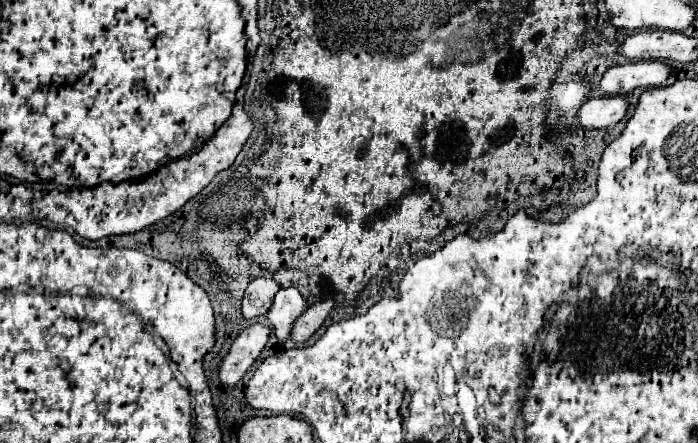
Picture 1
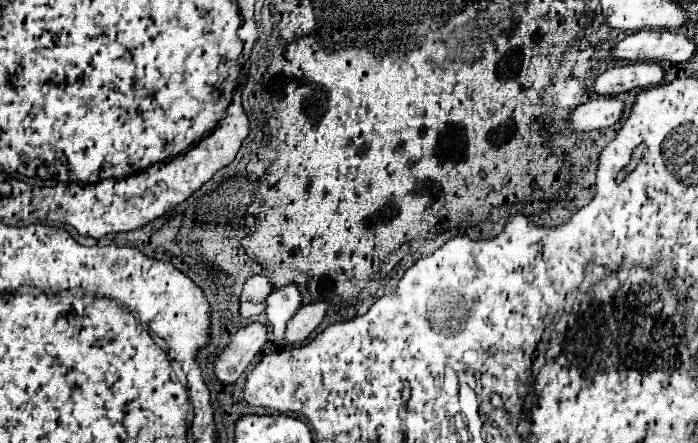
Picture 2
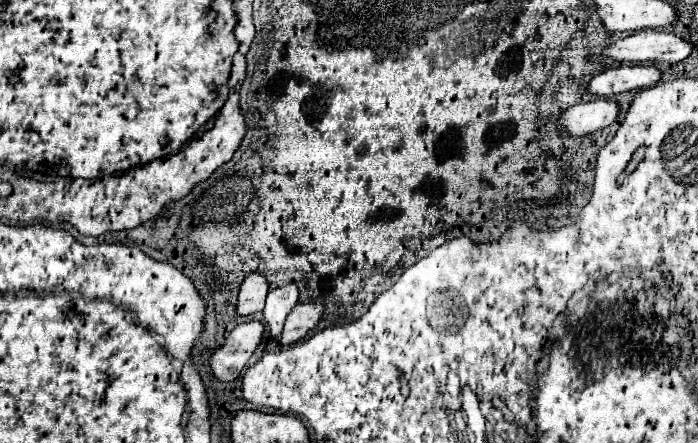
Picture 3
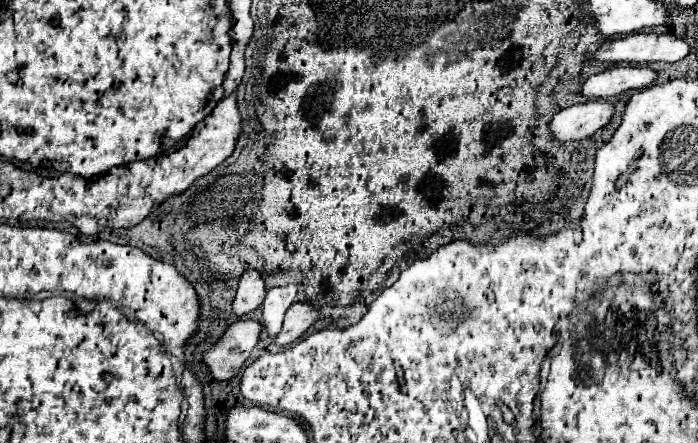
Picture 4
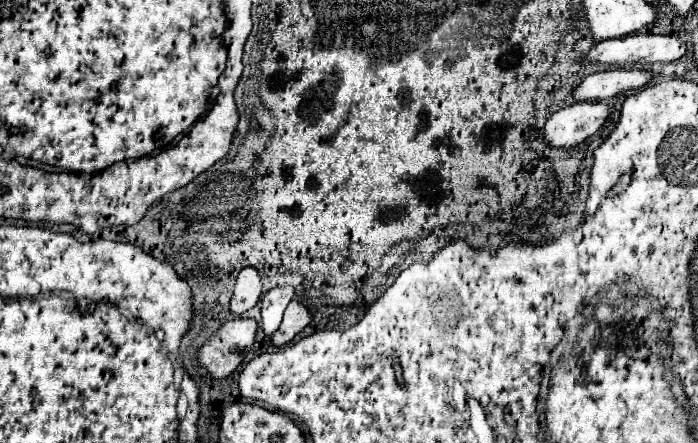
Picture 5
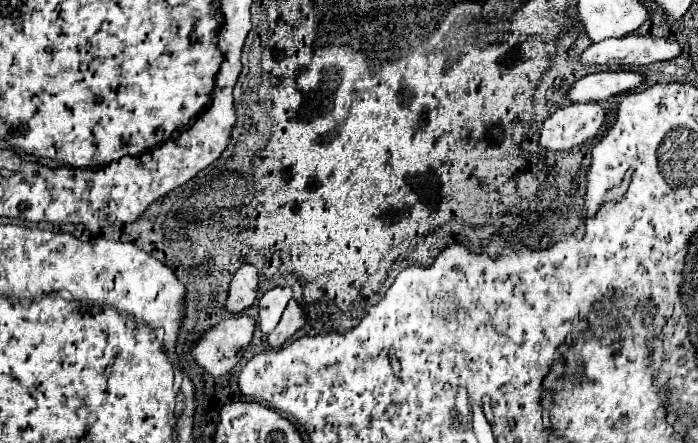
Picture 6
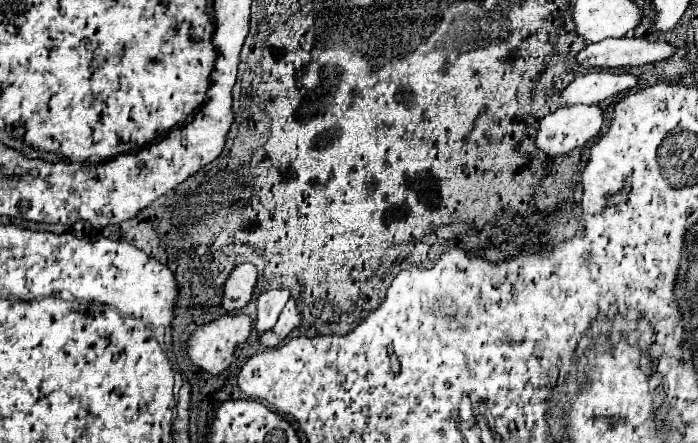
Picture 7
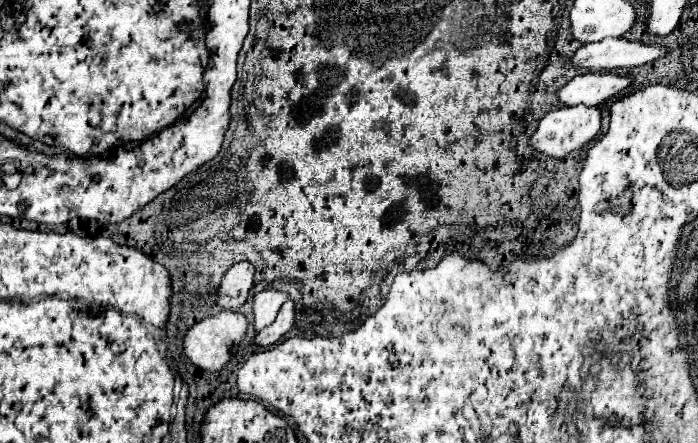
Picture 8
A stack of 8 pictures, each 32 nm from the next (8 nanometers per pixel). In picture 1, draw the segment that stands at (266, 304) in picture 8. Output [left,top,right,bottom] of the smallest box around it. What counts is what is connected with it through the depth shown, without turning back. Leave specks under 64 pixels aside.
[266,286,306,342]

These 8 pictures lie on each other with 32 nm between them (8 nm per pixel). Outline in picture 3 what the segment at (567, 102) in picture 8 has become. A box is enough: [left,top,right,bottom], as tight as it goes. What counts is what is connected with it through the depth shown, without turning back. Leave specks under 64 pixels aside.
[586,64,660,98]

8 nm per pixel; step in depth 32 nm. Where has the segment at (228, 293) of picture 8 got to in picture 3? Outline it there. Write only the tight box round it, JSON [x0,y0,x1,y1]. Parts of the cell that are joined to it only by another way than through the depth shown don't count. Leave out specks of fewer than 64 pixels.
[236,272,268,316]

